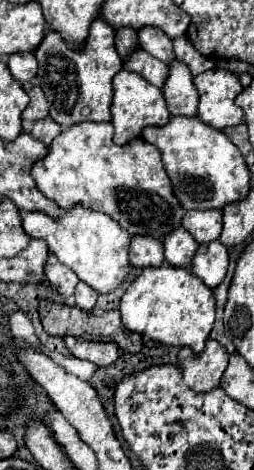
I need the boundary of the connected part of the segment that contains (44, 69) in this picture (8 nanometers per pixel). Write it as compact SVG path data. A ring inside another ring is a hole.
M95 20L91 24L89 38L81 50L69 50L59 34L47 32L45 40L35 50L39 62L37 84L45 92L51 104L51 118L67 130L75 122L109 122L111 120L111 100L113 100L113 76L123 68L121 58L113 44L115 30L109 28L105 20Z

